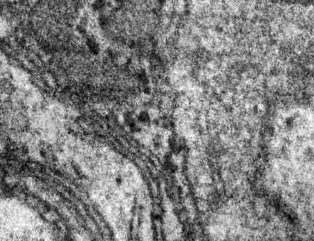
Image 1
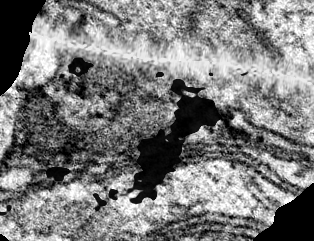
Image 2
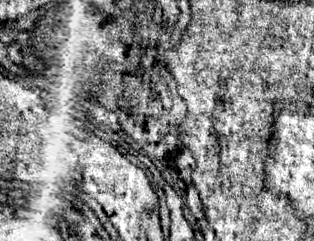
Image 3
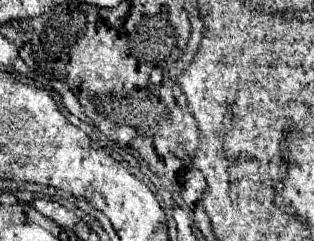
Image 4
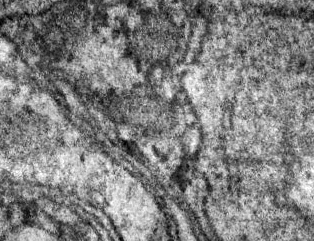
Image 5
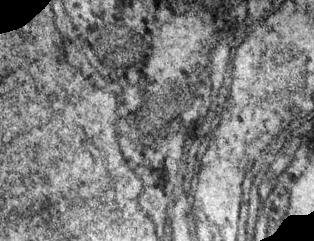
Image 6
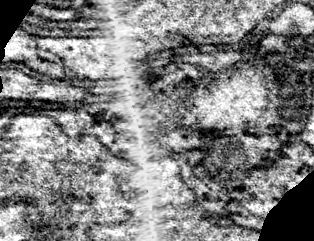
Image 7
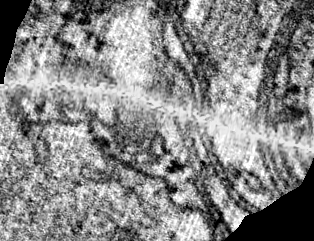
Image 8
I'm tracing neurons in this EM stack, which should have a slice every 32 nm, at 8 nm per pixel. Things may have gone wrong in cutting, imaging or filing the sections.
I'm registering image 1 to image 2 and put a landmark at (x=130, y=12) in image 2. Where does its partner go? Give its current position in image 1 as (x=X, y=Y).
(x=203, y=18)

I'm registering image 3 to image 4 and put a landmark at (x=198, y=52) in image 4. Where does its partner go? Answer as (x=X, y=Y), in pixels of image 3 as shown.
(x=188, y=34)

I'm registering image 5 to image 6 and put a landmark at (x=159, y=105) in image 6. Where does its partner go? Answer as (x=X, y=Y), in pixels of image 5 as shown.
(x=147, y=108)

